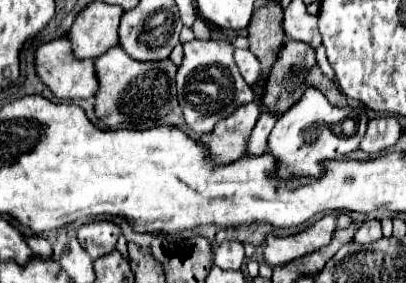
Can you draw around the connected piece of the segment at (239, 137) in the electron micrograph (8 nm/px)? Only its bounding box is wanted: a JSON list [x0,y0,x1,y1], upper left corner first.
[205,102,261,164]

